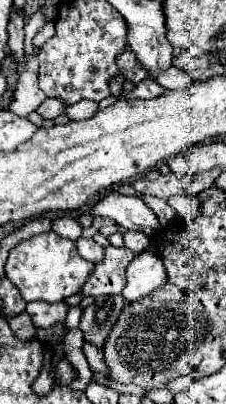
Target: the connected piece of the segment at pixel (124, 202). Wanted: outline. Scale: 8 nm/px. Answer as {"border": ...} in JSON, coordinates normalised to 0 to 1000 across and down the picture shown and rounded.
{"border":[[[491,470],[473,480],[456,480],[412,505],[412,515],[350,540],[350,550],[367,564],[385,564],[385,559],[403,559],[412,540],[429,540],[429,535],[491,540],[527,559],[544,559],[562,569],[615,569],[650,584],[677,584],[712,564],[677,520],[615,485],[553,485],[553,480],[491,475]]]}

